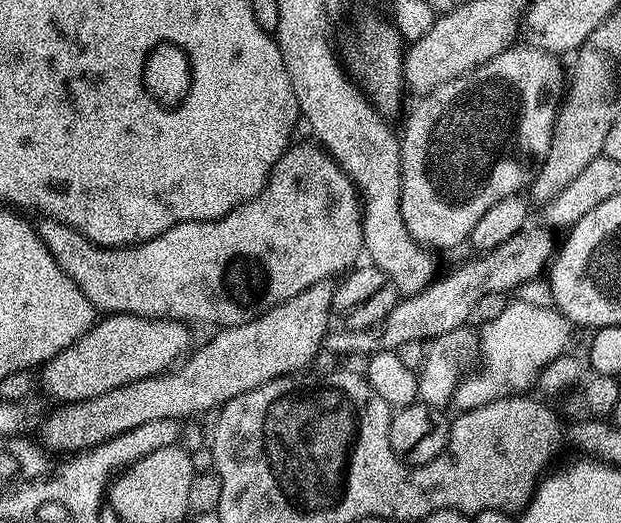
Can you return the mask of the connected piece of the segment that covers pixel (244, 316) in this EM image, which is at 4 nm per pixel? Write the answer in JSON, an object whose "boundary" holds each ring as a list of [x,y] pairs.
{"boundary":[[[309,140],[310,142],[299,141],[290,144],[288,151],[277,160],[273,170],[269,172],[269,182],[263,187],[263,191],[259,191],[259,195],[255,195],[242,205],[237,205],[230,213],[214,221],[179,223],[175,227],[163,231],[163,235],[159,235],[155,239],[144,241],[138,245],[127,245],[115,249],[108,249],[106,245],[97,245],[94,241],[87,239],[79,231],[75,231],[70,225],[64,225],[61,221],[38,220],[39,223],[36,222],[35,225],[36,231],[40,235],[41,241],[51,251],[55,263],[59,263],[61,270],[76,283],[79,291],[83,291],[83,295],[87,295],[87,299],[92,303],[94,310],[100,311],[102,314],[133,313],[137,317],[168,319],[182,323],[206,321],[207,324],[213,325],[212,327],[251,323],[259,315],[271,311],[271,307],[299,295],[299,291],[307,291],[307,287],[311,287],[315,283],[336,278],[338,275],[352,270],[358,264],[359,258],[357,256],[362,256],[365,247],[363,243],[363,223],[361,222],[363,202],[357,192],[356,185],[353,184],[348,174],[341,169],[341,166],[334,161],[333,156],[321,148],[320,144],[314,143],[312,140]]]}

